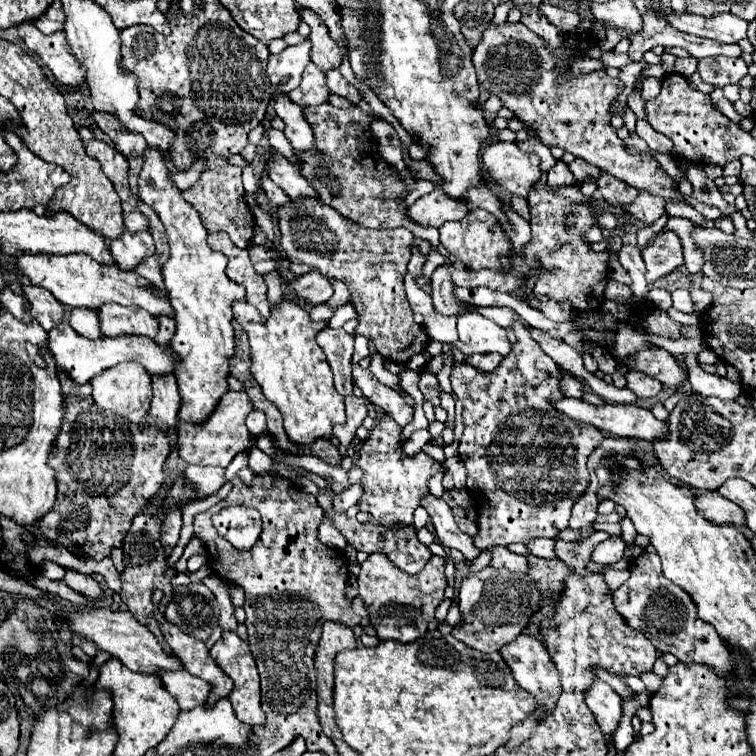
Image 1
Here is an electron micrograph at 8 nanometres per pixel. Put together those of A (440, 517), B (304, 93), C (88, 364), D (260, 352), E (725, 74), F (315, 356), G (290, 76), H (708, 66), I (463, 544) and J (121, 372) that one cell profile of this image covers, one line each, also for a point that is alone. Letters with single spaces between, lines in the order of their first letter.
A I
B
C
D F
E H
G
J

